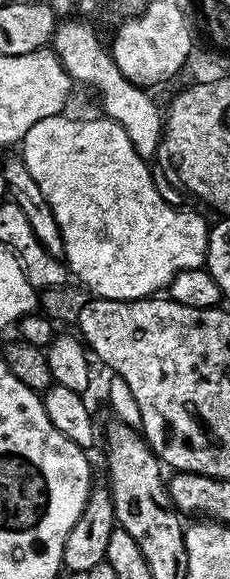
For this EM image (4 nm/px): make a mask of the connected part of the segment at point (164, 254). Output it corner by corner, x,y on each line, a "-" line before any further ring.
64,113
55,116
47,116
47,120
39,120
35,128
26,132
23,141
19,146
20,157
25,160
27,172
31,172
35,184
43,191
43,196
47,196
47,204
51,204
51,212
55,212
55,220
59,220
59,232
63,236
63,248
65,249
64,261
71,271
72,277
78,278
76,281
90,295
97,298
110,298
120,302
132,302
135,298
148,298
164,291
170,280
179,273
180,270
199,270
205,266
205,253
209,243
210,223
204,222
197,214
191,211
176,210
163,195
157,191
157,182
153,179
153,174
149,171
150,163
135,152
131,145
131,140
127,140
127,132
117,122
112,122
110,118
98,116
98,118
65,118

